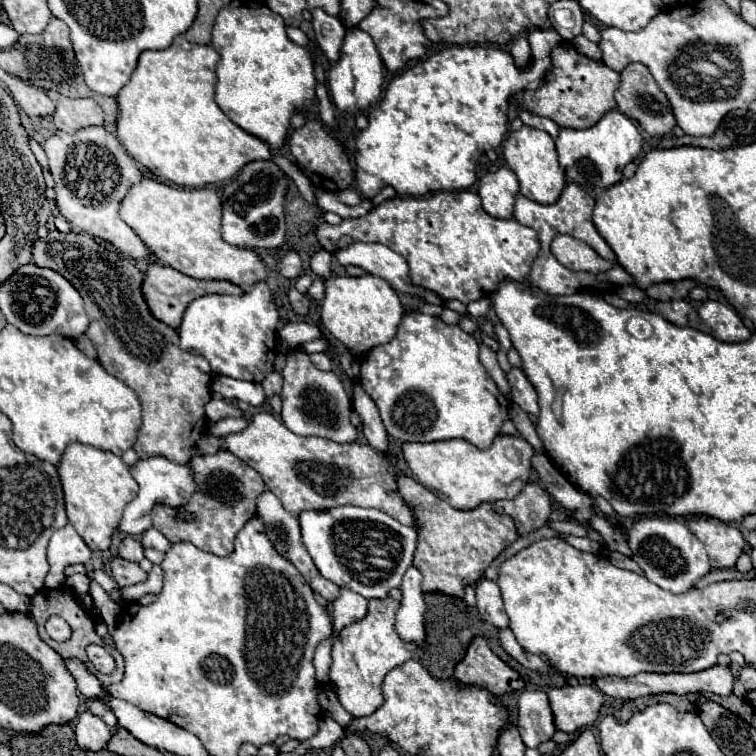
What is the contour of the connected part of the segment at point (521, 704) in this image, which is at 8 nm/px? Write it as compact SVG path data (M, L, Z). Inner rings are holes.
M522 691L518 697L518 731L526 747L538 747L556 733L552 707L544 691Z

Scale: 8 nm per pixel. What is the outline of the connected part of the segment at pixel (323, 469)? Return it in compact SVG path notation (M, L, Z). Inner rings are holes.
M266 411L256 413L246 429L226 435L224 443L230 453L244 459L262 475L266 487L292 515L298 515L306 509L324 511L338 505L358 505L380 509L392 515L396 521L412 525L410 509L396 495L392 469L388 467L384 457L370 445L356 441L336 443L322 437L300 437Z

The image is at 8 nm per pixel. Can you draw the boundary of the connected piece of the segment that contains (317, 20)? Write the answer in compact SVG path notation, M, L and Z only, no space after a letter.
M314 9L312 11L312 25L316 31L316 45L320 47L320 51L330 61L338 61L340 47L342 47L344 35L346 35L342 21L338 17L324 13L322 9Z

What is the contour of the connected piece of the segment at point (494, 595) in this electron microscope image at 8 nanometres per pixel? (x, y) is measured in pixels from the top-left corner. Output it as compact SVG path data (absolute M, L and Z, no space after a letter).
M482 579L476 585L476 607L482 615L482 619L498 629L506 629L508 627L508 617L504 611L504 603L500 597L500 589L494 581Z

